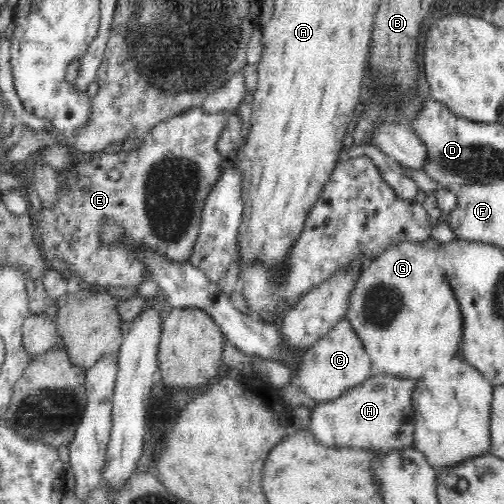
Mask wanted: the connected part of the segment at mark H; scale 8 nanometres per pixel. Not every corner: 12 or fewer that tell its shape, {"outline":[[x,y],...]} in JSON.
{"outline":[[379,375],[318,403],[324,446],[413,444],[418,376]]}

